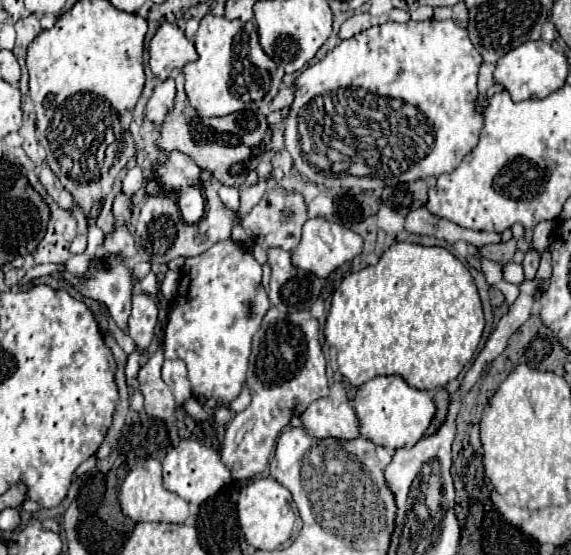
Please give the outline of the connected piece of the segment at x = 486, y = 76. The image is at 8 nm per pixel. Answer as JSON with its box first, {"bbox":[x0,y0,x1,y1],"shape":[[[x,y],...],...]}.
{"bbox":[477,63,495,95],"shape":[[[483,63],[479,67],[479,83],[477,83],[477,87],[479,87],[481,95],[485,95],[487,89],[495,83],[493,81],[493,69],[495,69],[495,65],[491,65],[491,63]]]}

